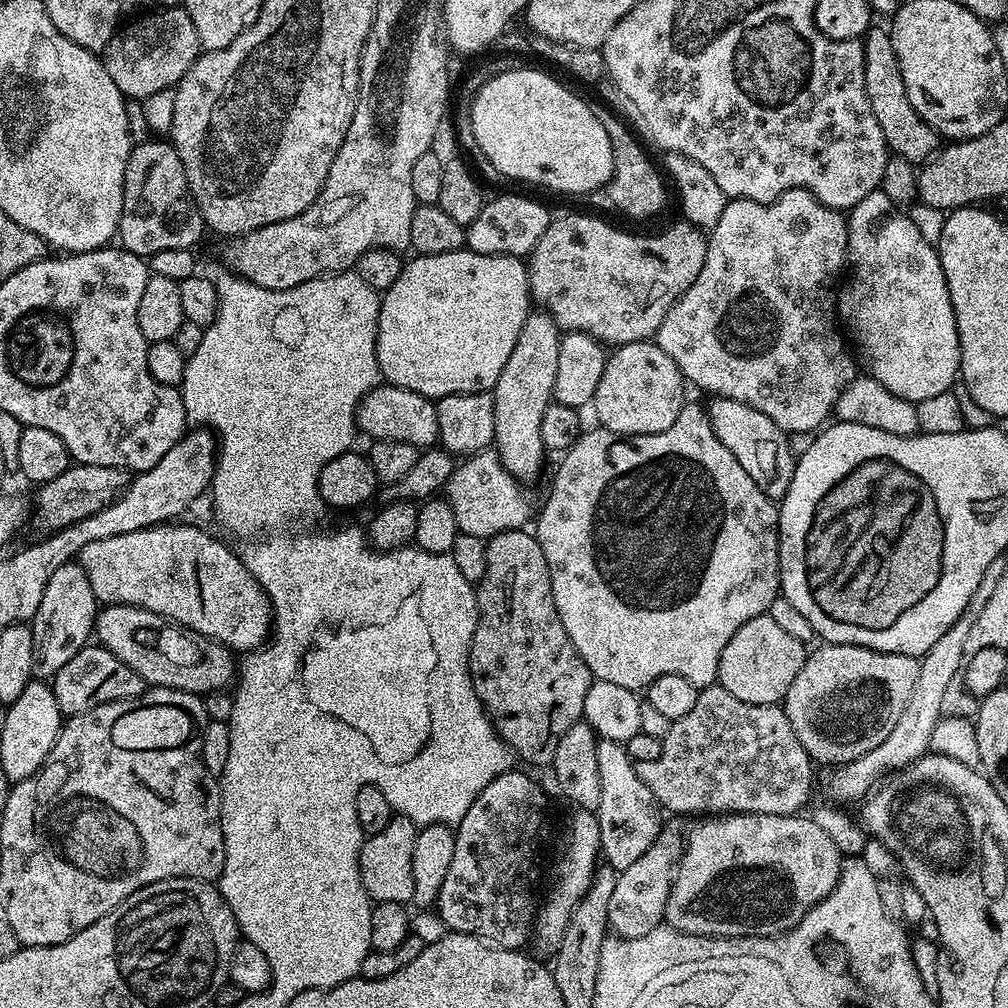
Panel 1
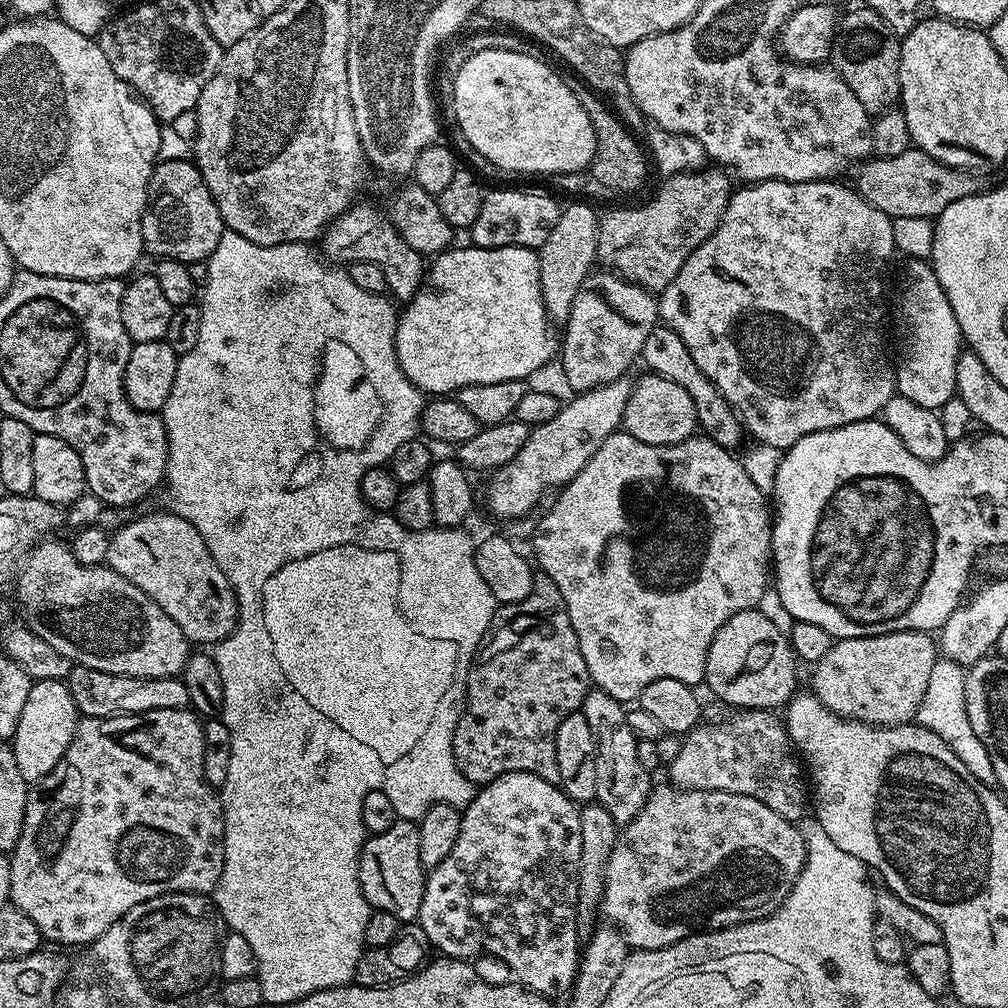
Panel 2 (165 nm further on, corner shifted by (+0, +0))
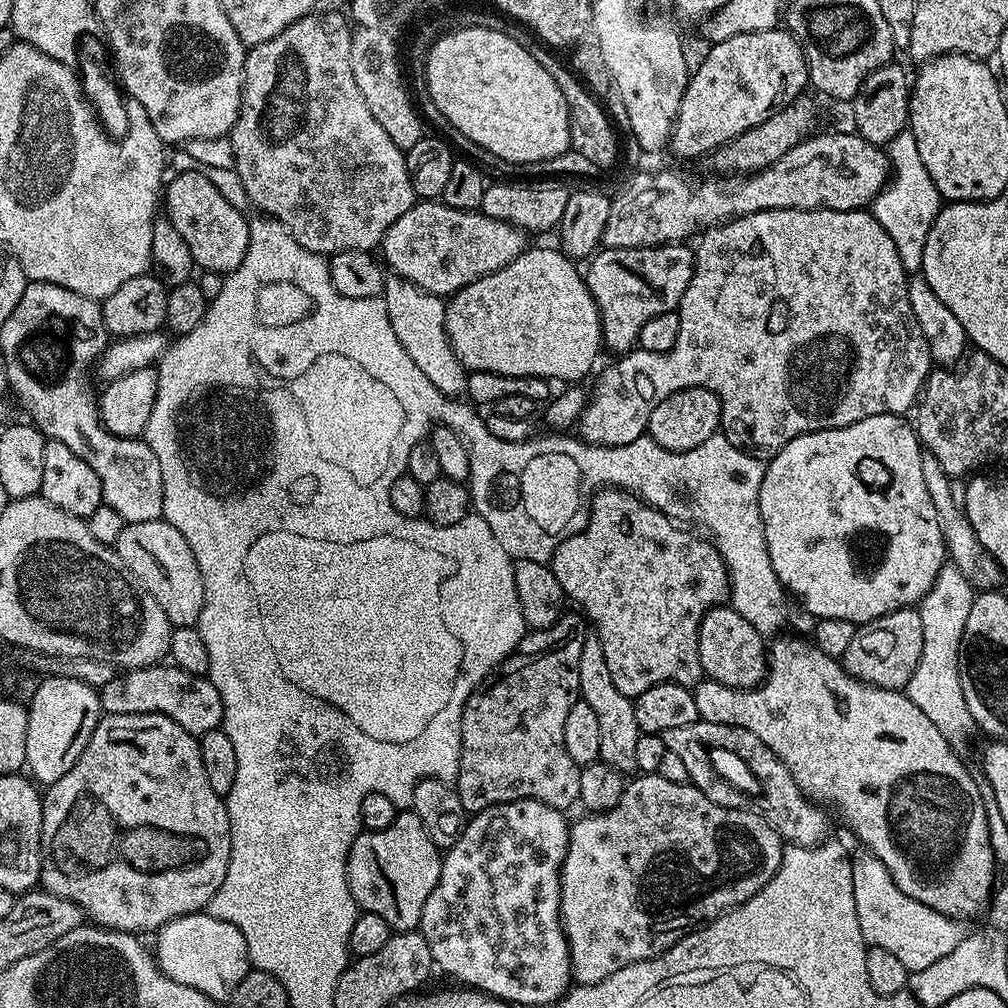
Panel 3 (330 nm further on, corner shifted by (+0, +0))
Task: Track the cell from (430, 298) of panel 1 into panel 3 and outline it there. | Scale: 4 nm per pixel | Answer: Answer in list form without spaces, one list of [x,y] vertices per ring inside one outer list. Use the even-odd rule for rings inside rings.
[[[525,248],[514,262],[470,282],[447,301],[446,334],[465,369],[507,376],[542,376],[549,382],[580,382],[592,367],[597,367],[596,355],[602,352],[600,311],[581,269],[579,272],[569,257],[552,248]]]

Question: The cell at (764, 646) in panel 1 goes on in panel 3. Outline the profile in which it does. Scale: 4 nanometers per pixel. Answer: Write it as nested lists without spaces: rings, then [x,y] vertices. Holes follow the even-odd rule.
[[[730,606],[712,608],[704,616],[698,634],[698,654],[704,676],[709,680],[722,682],[722,686],[754,688],[761,684],[768,674],[765,637]]]

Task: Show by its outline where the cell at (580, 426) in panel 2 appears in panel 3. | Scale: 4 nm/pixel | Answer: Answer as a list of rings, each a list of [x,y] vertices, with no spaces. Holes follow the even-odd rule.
[[[775,208],[762,210],[754,214],[738,216],[726,224],[718,224],[707,229],[699,237],[700,245],[695,245],[696,265],[694,278],[690,278],[690,286],[686,286],[686,294],[680,299],[680,329],[678,338],[669,352],[646,352],[633,350],[623,353],[617,364],[609,368],[599,369],[600,377],[596,385],[590,388],[590,399],[578,421],[579,439],[588,444],[605,444],[606,446],[626,446],[634,442],[634,438],[645,435],[650,422],[650,414],[658,402],[666,402],[670,394],[681,392],[687,388],[705,388],[720,400],[720,432],[736,448],[742,448],[753,454],[775,454],[786,442],[798,438],[807,432],[817,432],[827,428],[850,426],[862,418],[870,418],[878,414],[890,413],[899,416],[907,413],[917,403],[929,372],[933,371],[934,361],[926,338],[922,334],[922,326],[914,318],[914,310],[908,297],[909,273],[902,266],[902,258],[898,256],[898,246],[894,246],[894,238],[882,230],[880,223],[872,216],[871,211],[861,210],[798,210],[797,208]]]

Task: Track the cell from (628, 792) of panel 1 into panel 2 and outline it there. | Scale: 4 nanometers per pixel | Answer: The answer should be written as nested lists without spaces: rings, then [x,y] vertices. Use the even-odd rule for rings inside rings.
[[[599,690],[589,691],[584,699],[582,711],[596,743],[596,761],[598,762],[598,790],[595,803],[610,814],[616,825],[623,826],[639,814],[646,802],[648,793],[654,787],[653,777],[638,762],[637,738],[628,725],[628,712],[619,700],[610,698],[610,694]]]

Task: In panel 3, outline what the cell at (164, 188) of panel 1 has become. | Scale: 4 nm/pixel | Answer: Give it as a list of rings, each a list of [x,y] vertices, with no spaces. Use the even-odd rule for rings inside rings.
[[[203,171],[180,172],[170,180],[162,192],[162,208],[168,220],[174,222],[178,234],[186,238],[186,246],[190,246],[196,268],[221,274],[233,272],[242,258],[246,258],[248,216],[230,206],[230,202],[226,202],[222,194],[218,194],[214,182],[210,182]]]

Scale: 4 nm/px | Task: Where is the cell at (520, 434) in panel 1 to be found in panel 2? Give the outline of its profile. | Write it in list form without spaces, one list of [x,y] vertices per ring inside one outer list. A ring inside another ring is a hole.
[[[572,202],[561,207],[558,222],[554,222],[554,230],[550,230],[550,238],[538,250],[540,258],[540,285],[542,286],[542,302],[549,321],[567,321],[570,306],[574,306],[574,298],[578,290],[584,287],[585,278],[593,271],[596,259],[596,239],[598,238],[598,212],[588,202]]]

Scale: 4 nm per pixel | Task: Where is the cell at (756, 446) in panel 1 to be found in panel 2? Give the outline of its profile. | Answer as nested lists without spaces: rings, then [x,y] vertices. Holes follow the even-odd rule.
[[[657,326],[646,334],[646,342],[642,342],[640,360],[645,364],[647,371],[654,376],[670,378],[670,382],[678,382],[690,394],[694,400],[694,410],[696,411],[696,423],[702,429],[703,435],[709,440],[718,442],[723,448],[736,450],[740,444],[740,439],[745,439],[746,433],[744,425],[736,419],[736,414],[732,407],[726,402],[726,398],[716,389],[714,385],[698,370],[698,362],[690,358],[690,350],[686,350],[686,342],[667,326]]]

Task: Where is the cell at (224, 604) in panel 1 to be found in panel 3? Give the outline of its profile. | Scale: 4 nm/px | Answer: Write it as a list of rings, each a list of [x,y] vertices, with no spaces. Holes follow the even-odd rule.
[[[163,518],[150,522],[125,524],[114,545],[118,558],[138,578],[138,582],[162,606],[166,618],[177,628],[193,626],[202,614],[204,587],[202,570],[194,562],[194,550],[186,546],[186,538]]]

